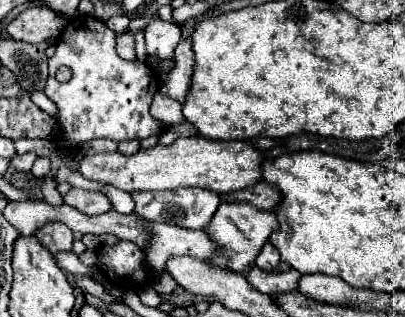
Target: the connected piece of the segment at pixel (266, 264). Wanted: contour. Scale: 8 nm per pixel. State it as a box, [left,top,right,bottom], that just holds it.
[254,242,280,272]

